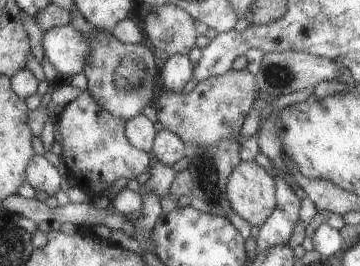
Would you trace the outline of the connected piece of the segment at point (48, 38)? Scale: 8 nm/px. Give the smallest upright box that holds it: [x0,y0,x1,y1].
[43,24,89,78]

